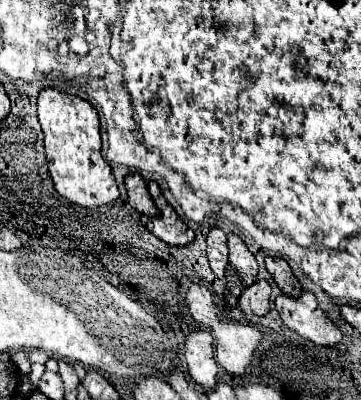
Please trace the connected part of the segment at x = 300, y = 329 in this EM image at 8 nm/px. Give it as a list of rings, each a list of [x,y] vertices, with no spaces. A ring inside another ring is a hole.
[[[303,292],[299,298],[281,294],[275,298],[275,306],[285,326],[295,330],[301,338],[319,346],[335,346],[341,342],[341,330],[319,310],[311,292]]]

